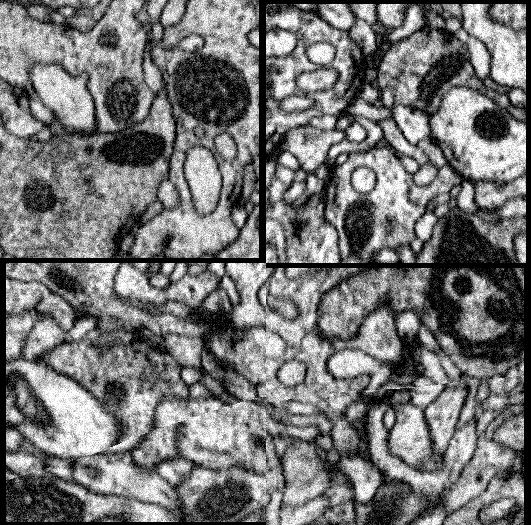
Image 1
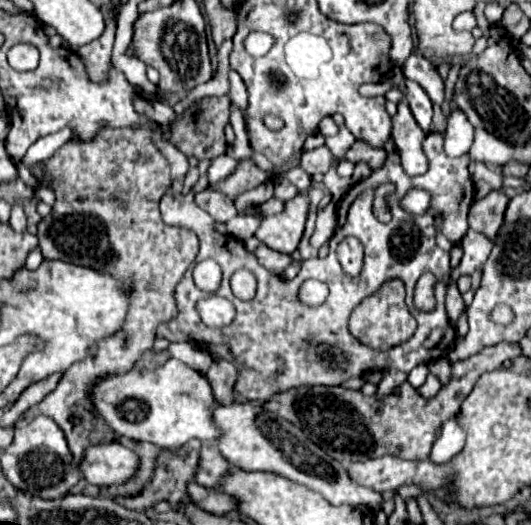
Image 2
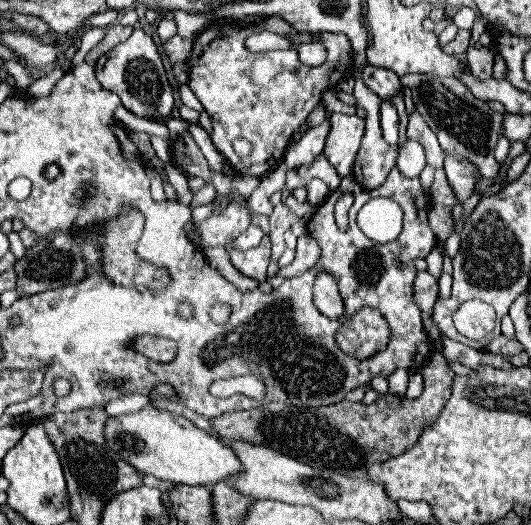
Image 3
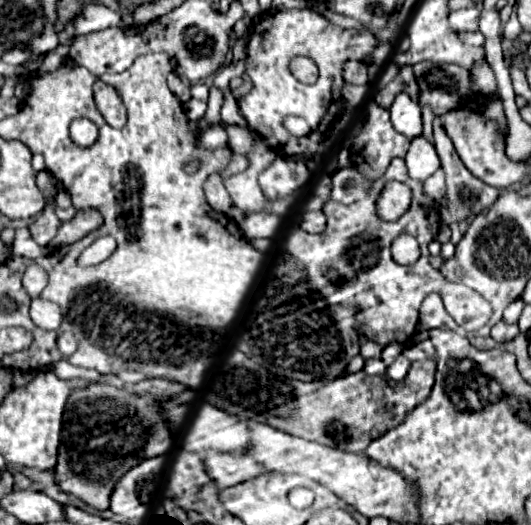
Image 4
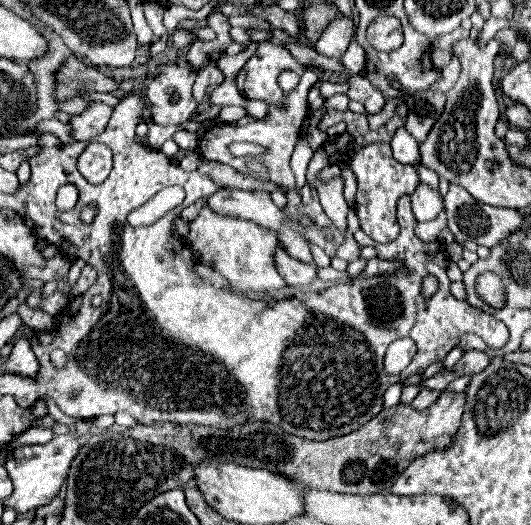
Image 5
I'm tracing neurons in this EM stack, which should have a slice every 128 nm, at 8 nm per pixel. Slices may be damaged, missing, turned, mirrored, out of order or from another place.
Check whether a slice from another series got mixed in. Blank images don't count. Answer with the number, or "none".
none

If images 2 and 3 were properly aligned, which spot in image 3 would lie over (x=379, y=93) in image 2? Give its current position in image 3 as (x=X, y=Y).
(x=348, y=102)

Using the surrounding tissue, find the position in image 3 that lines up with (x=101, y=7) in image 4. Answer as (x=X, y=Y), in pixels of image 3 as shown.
(x=52, y=55)

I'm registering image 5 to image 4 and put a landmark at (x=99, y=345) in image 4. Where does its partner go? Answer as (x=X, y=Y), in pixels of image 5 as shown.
(x=100, y=394)

